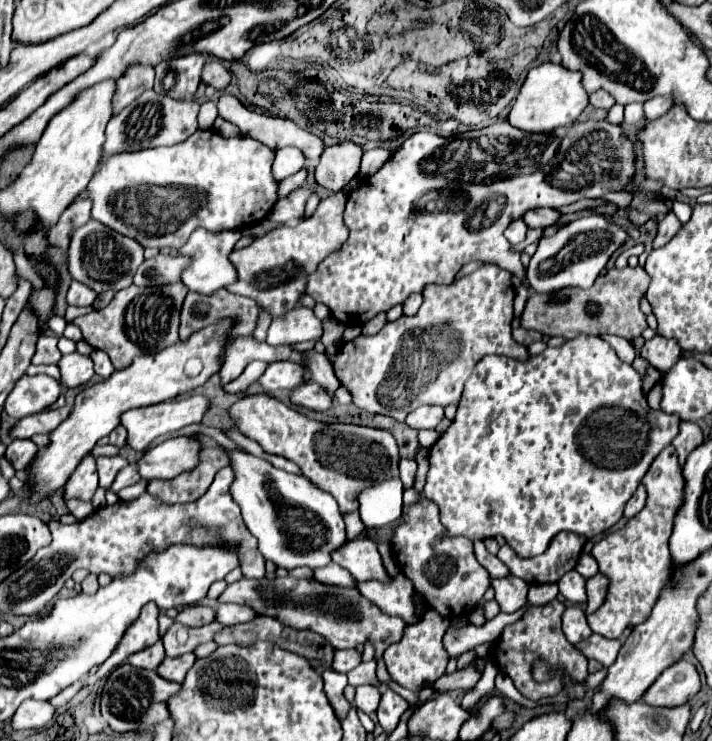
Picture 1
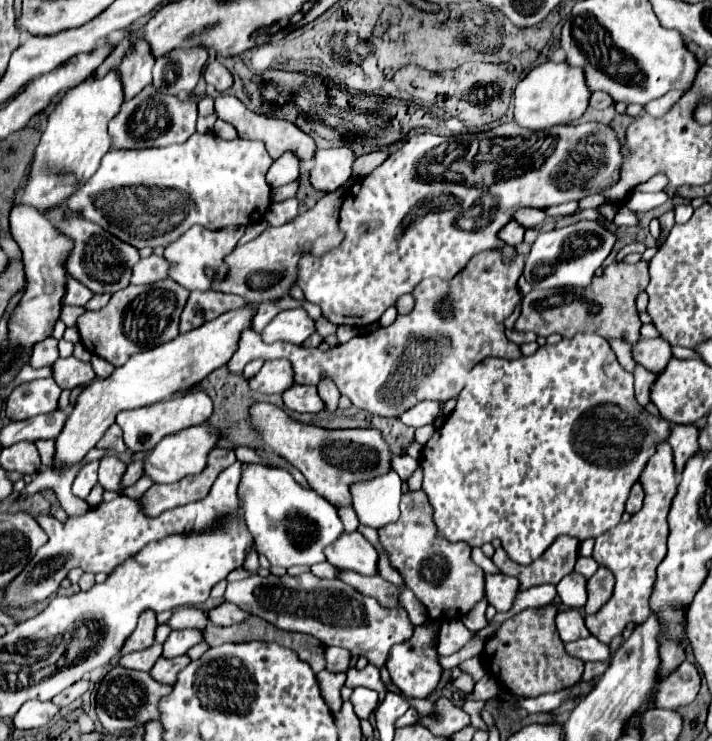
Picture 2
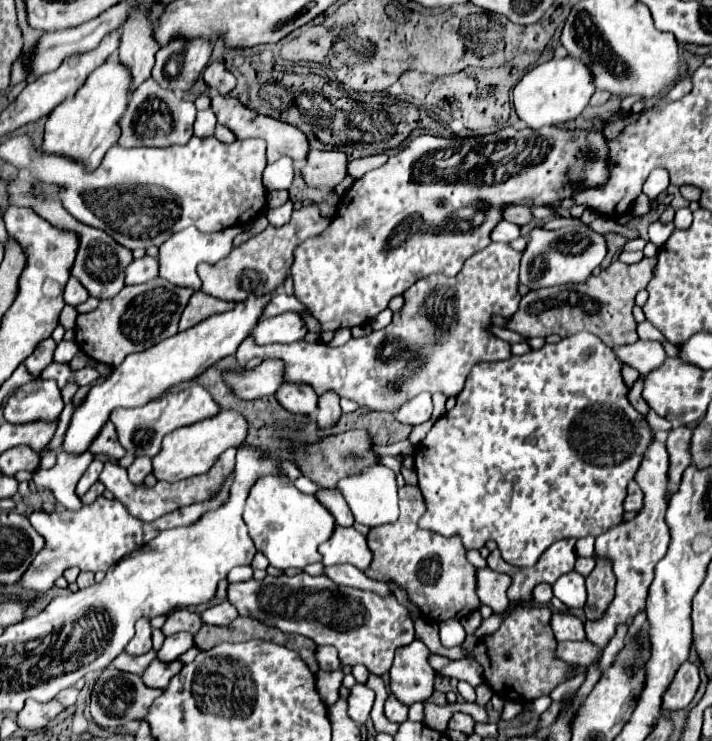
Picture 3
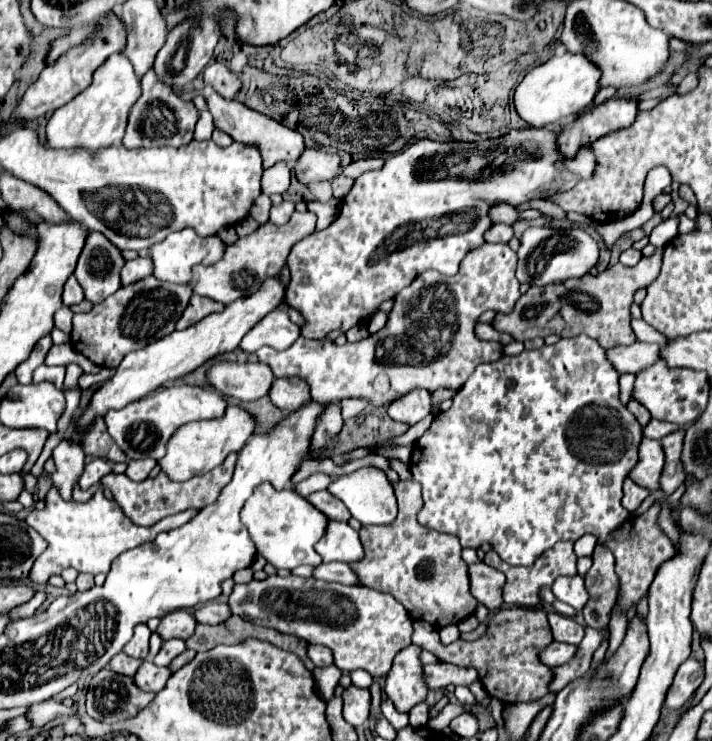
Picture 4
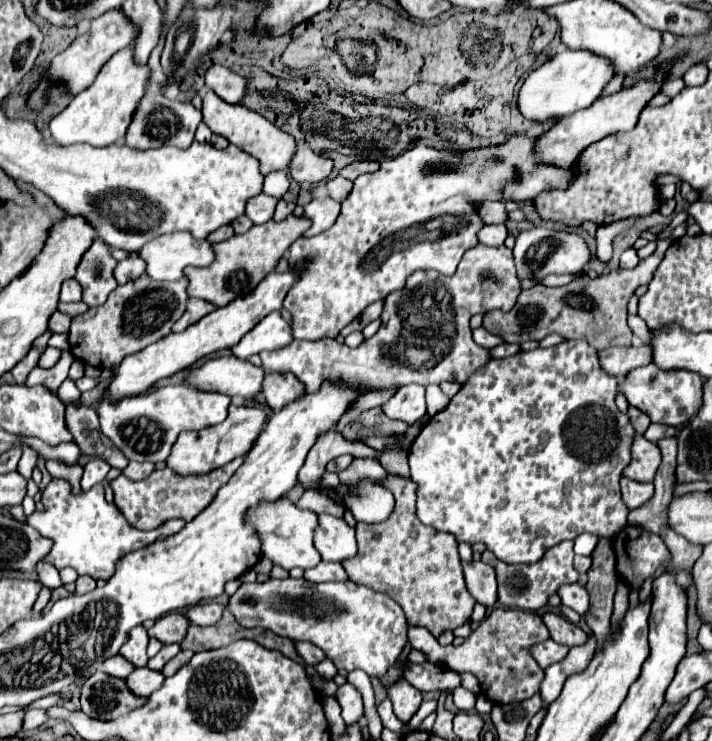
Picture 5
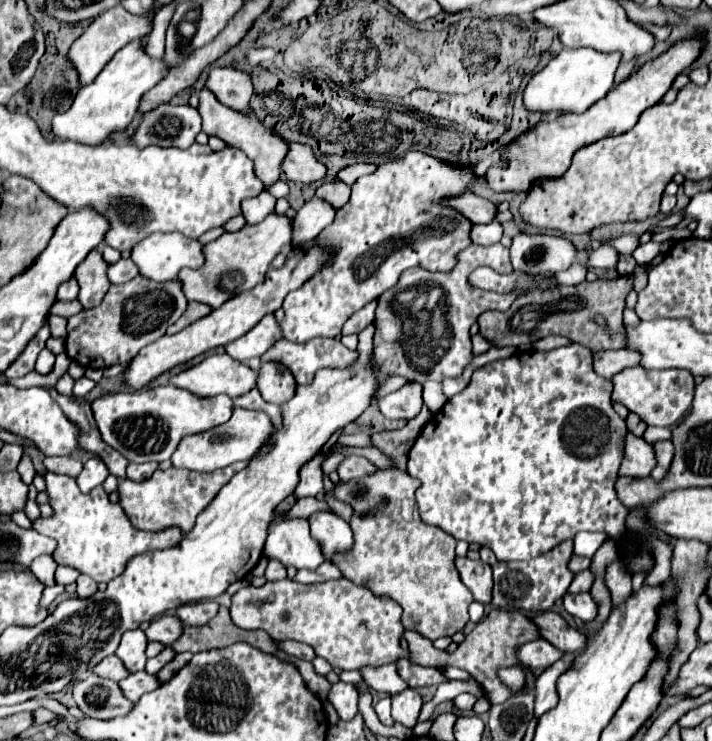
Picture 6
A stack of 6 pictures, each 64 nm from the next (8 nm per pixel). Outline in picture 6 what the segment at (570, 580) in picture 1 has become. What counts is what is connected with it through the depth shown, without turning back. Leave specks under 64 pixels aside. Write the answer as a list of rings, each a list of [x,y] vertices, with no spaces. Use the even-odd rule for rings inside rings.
[[[588,592],[582,594],[564,594],[564,608],[570,616],[580,618],[582,622],[594,622],[598,614],[598,604],[592,600]]]

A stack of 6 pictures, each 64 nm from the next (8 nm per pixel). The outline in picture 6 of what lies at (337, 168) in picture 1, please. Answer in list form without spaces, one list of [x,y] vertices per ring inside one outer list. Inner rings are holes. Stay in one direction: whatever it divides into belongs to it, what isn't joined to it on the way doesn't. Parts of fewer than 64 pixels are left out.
[[[284,138],[284,142],[288,144],[288,154],[282,160],[282,172],[286,180],[308,184],[324,178],[326,166],[314,158],[312,148],[308,144],[292,142],[288,138]]]

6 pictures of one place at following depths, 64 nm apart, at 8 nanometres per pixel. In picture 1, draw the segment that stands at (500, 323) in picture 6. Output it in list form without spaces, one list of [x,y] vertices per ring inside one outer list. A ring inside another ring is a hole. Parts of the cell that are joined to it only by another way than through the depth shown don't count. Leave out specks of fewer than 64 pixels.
[[[642,266],[636,268],[617,269],[613,267],[605,274],[601,274],[596,278],[594,286],[588,290],[582,288],[562,288],[558,292],[550,292],[550,294],[530,294],[526,300],[526,308],[520,316],[520,326],[526,330],[538,330],[544,336],[564,336],[564,338],[576,338],[580,334],[592,334],[592,336],[602,336],[602,334],[616,334],[622,336],[626,340],[636,340],[642,330],[648,326],[644,314],[640,312],[640,298],[646,294],[650,284],[650,276]]]

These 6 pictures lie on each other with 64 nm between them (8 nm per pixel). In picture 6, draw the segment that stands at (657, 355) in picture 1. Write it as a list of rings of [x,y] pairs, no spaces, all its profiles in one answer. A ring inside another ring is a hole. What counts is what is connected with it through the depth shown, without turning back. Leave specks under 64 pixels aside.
[[[602,350],[592,352],[592,366],[594,372],[602,378],[612,378],[616,372],[622,372],[628,366],[636,364],[636,352],[624,352],[622,350]]]

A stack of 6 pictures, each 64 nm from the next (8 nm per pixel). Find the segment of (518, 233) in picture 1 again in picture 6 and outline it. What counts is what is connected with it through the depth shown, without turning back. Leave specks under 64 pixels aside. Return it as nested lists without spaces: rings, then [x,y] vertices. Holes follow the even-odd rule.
[[[498,222],[472,226],[472,232],[470,232],[472,244],[480,244],[480,246],[496,244],[496,242],[500,242],[500,238],[502,238],[502,226]]]

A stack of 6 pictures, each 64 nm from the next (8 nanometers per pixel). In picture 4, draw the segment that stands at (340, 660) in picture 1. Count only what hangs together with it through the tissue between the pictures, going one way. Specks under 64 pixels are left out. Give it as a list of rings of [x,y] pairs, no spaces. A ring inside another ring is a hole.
[[[308,644],[308,658],[314,662],[314,666],[332,664],[332,654],[328,652],[328,648],[318,644]]]

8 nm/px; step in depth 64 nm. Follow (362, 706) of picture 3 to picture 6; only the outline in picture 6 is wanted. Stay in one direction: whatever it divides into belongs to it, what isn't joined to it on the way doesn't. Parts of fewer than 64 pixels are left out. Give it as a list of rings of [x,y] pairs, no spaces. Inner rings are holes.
[[[332,684],[328,692],[328,702],[334,706],[340,720],[352,720],[352,716],[358,712],[358,692],[352,684]]]

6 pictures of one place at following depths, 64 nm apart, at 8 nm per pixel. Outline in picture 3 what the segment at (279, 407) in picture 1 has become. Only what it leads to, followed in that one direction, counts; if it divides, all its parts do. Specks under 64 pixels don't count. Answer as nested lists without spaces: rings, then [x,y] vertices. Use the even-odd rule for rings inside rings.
[[[350,430],[338,436],[330,436],[316,446],[308,446],[306,450],[296,452],[296,464],[302,468],[304,476],[318,482],[322,488],[334,488],[336,480],[350,476],[352,472],[360,472],[368,464],[376,464],[378,456],[370,450],[370,438],[364,430]]]

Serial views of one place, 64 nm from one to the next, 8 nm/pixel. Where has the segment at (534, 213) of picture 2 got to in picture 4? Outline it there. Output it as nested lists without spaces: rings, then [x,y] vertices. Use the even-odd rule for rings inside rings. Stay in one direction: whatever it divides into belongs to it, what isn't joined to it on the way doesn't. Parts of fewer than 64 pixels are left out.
[[[494,204],[488,212],[492,224],[496,222],[504,222],[504,224],[514,224],[518,220],[518,210],[510,204]]]

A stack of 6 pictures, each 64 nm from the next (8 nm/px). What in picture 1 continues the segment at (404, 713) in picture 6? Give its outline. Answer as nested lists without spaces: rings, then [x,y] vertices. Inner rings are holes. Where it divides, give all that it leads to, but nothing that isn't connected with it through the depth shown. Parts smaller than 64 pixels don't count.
[[[432,608],[426,612],[426,616],[420,622],[410,624],[402,640],[388,646],[388,652],[384,652],[384,662],[392,680],[412,692],[420,692],[422,688],[432,686],[444,674],[448,664],[448,654],[442,648],[442,636],[448,626],[450,626],[450,620],[442,618]]]

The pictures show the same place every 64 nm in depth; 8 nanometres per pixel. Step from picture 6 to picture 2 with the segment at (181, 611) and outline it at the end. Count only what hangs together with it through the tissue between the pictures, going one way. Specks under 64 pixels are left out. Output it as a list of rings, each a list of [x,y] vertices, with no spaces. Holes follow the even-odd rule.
[[[222,602],[220,606],[208,610],[208,618],[216,626],[232,626],[232,624],[238,624],[240,620],[244,620],[244,616],[248,616],[248,614],[242,612],[240,608],[236,608],[236,604],[232,604],[232,602]]]

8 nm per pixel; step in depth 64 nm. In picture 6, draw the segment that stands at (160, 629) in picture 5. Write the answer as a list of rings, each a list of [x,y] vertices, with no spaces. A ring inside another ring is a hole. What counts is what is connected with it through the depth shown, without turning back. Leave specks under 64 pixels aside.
[[[170,614],[158,616],[144,630],[144,634],[150,642],[156,640],[156,642],[162,642],[162,644],[172,644],[172,640],[176,640],[176,636],[180,636],[180,632],[182,632],[180,620],[176,620],[176,616],[170,616]]]

